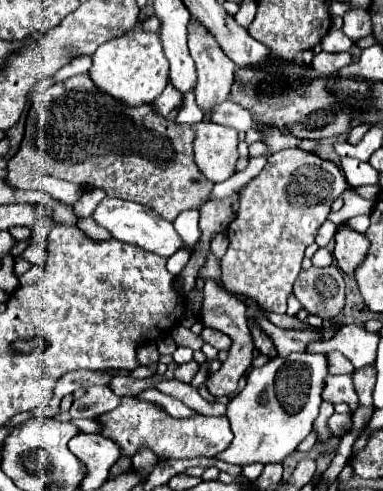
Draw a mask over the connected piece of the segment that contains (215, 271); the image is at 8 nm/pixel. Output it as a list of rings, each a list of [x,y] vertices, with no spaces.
[[[208,251],[208,257],[206,257],[206,265],[200,269],[200,277],[202,279],[218,279],[220,277],[220,263],[210,251]]]

